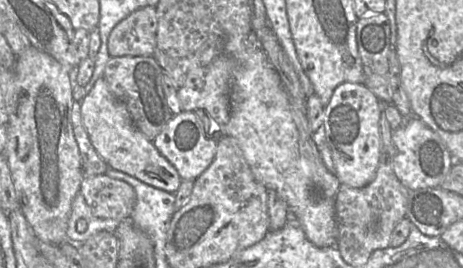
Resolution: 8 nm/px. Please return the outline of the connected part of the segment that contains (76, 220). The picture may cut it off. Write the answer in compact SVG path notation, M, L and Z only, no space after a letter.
M78 194L71 208L67 238L75 244L82 244L102 231L115 230L125 221L127 220L101 219L95 217L84 197Z

